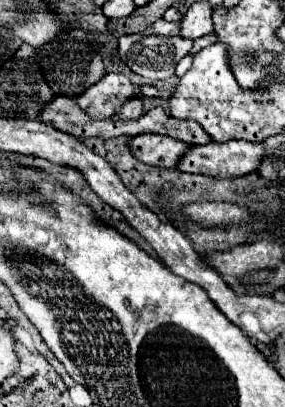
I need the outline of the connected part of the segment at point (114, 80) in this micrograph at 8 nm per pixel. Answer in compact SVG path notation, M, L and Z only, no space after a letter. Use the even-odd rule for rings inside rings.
M109 72L97 84L87 88L79 98L79 106L93 118L111 118L121 106L139 92L125 74Z

